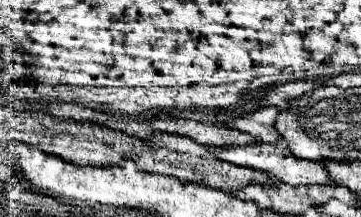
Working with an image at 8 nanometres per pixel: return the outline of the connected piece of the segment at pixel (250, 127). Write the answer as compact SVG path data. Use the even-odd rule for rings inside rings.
M265 107L255 111L253 115L237 117L233 123L227 123L227 127L245 131L263 143L275 143L281 139L281 133L275 129L277 115L279 115L277 107Z

